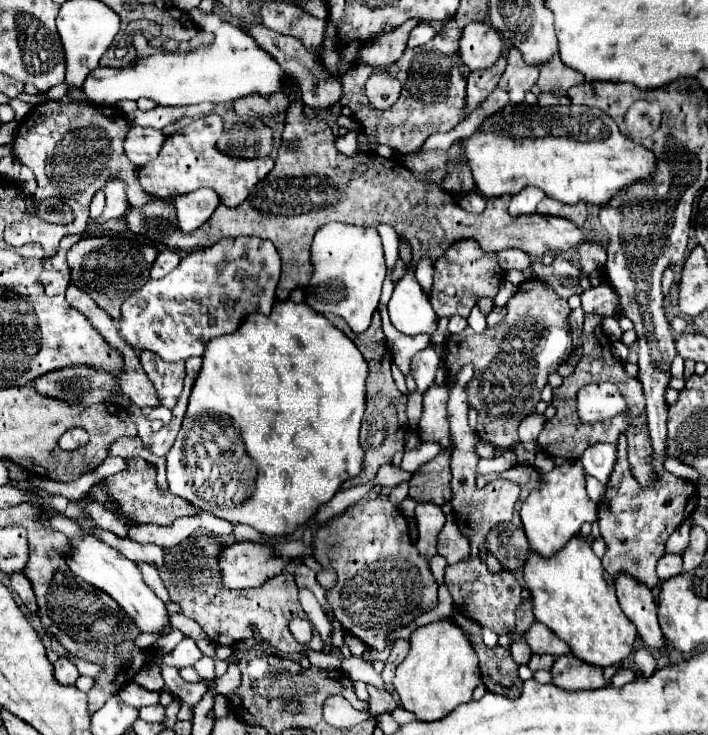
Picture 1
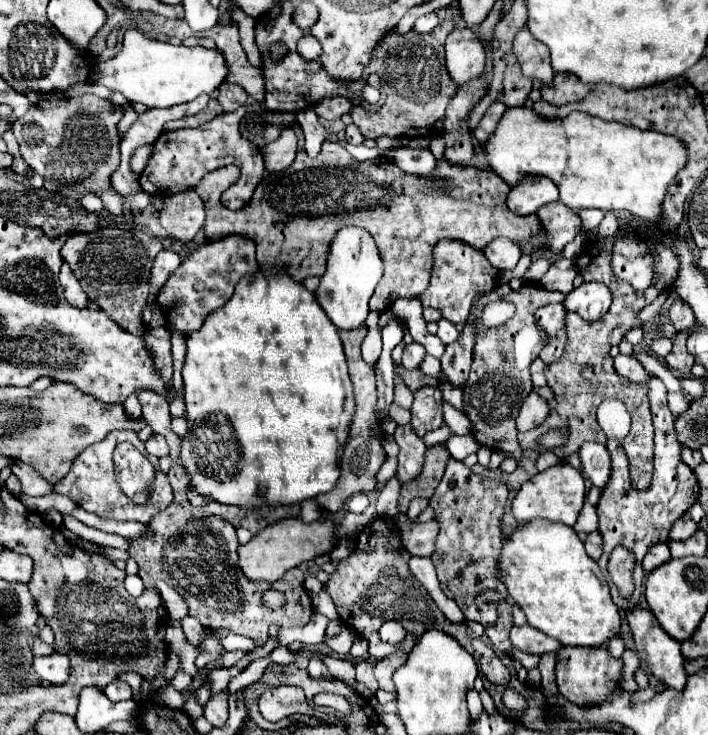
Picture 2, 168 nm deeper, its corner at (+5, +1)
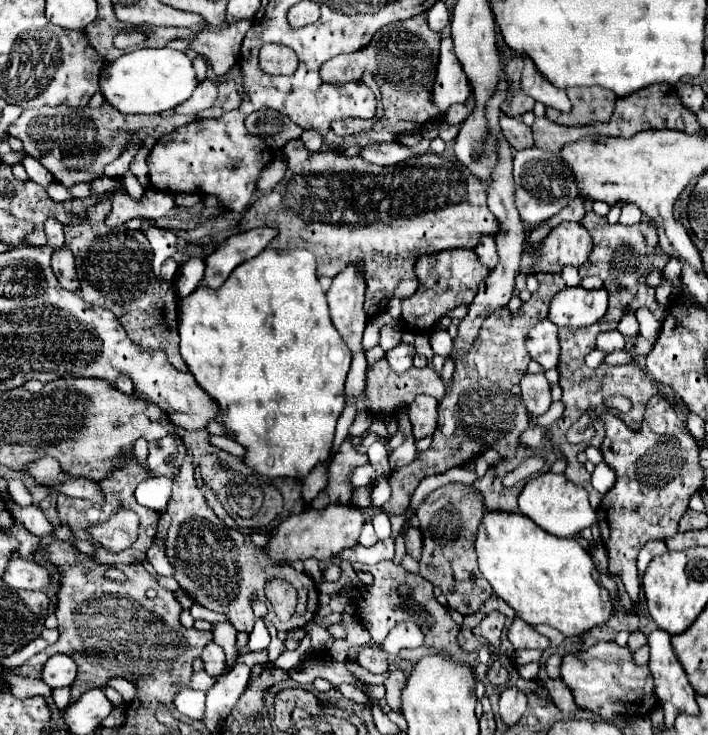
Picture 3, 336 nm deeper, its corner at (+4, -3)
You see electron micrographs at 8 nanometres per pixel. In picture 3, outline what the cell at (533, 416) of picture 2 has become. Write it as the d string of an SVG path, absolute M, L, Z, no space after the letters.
M538 373L538 375L522 377L520 389L522 389L524 405L528 409L530 425L536 425L536 419L540 415L544 415L548 411L550 403L552 403L552 399L550 399L550 385L548 385L546 377L542 373Z

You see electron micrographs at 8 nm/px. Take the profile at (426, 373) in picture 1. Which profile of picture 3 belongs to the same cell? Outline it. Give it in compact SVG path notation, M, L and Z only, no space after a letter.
M396 345L392 351L386 353L386 359L390 363L390 367L396 371L396 373L404 373L412 367L412 361L414 361L414 355L416 355L416 349L414 345Z

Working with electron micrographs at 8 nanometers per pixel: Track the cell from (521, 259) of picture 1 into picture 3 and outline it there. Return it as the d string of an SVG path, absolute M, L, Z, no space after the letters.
M482 237L482 241L478 243L478 247L474 249L482 261L482 265L486 265L488 269L494 269L498 265L498 249L496 249L496 241L492 237Z

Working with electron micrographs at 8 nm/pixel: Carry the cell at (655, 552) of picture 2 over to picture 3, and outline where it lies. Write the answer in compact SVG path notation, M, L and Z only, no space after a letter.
M650 541L650 543L646 543L646 545L642 547L640 555L638 555L638 573L644 575L648 563L650 563L654 557L664 555L666 551L668 551L668 549L666 549L666 545L664 545L662 541Z

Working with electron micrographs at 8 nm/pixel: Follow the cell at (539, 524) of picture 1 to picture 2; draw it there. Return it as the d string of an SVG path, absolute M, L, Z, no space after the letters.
M561 461L559 465L549 467L543 473L537 473L535 477L521 485L517 497L513 499L513 515L517 517L519 523L527 523L531 519L549 519L565 525L575 525L579 511L583 507L583 497L585 497L583 475L569 463Z

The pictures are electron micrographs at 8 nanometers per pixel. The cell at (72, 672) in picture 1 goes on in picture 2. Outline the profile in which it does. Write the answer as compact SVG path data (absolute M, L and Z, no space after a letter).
M53 653L47 657L35 657L33 671L41 677L41 681L51 683L51 685L61 685L69 677L69 657L61 653Z

